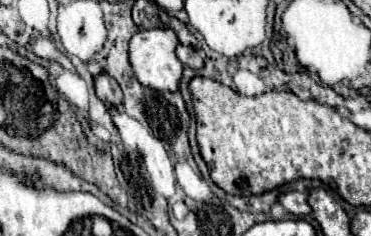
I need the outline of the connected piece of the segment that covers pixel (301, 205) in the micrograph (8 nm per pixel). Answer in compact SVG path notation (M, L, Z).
M285 192L283 196L279 196L279 204L291 212L291 214L297 214L297 216L307 216L311 214L311 206L307 202L307 194L301 194L301 192Z

